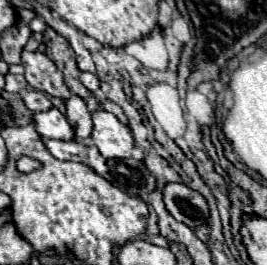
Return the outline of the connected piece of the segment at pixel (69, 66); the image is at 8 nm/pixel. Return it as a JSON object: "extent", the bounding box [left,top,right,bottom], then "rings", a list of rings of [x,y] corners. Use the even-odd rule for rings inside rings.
{"extent":[46,36,92,98],"rings":[[[56,36],[52,38],[48,44],[46,44],[46,54],[56,62],[56,66],[62,70],[64,74],[64,82],[74,94],[80,94],[80,98],[90,98],[92,92],[80,82],[78,74],[78,66],[76,66],[76,58],[74,58],[74,50],[70,48],[68,40],[62,38],[62,36]]]}

